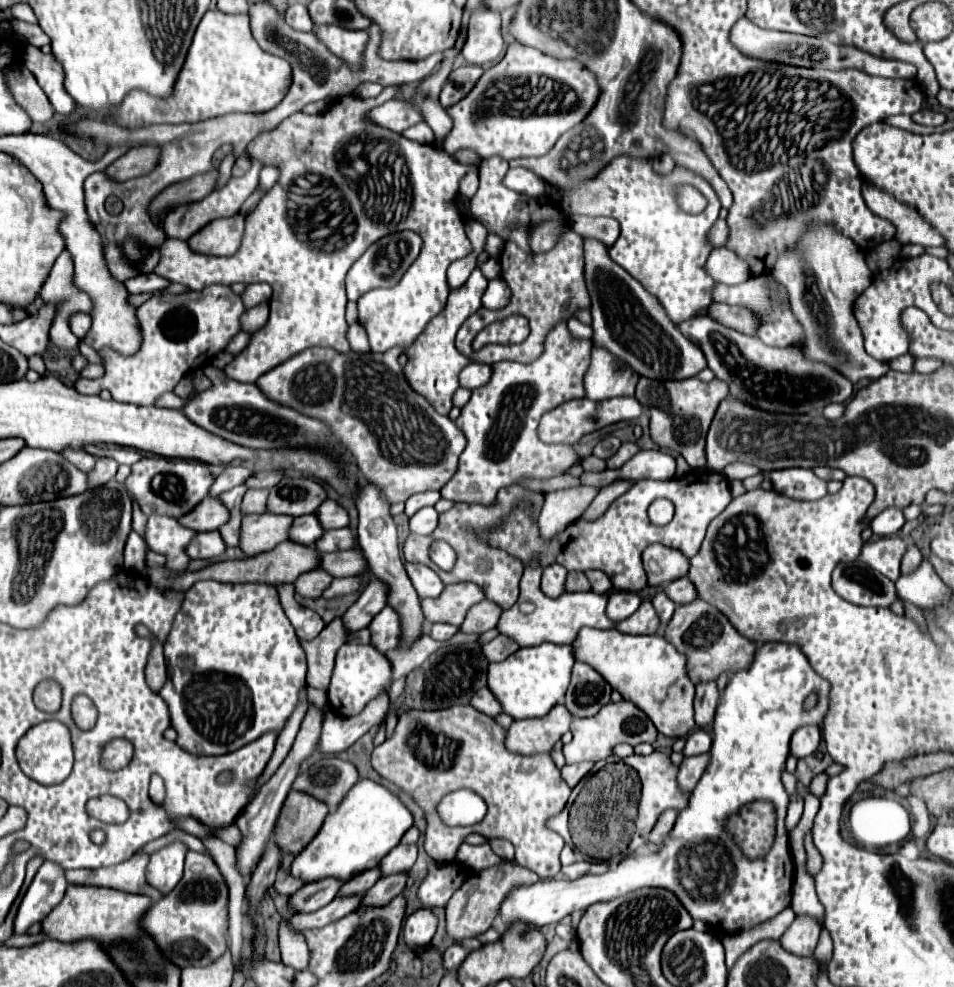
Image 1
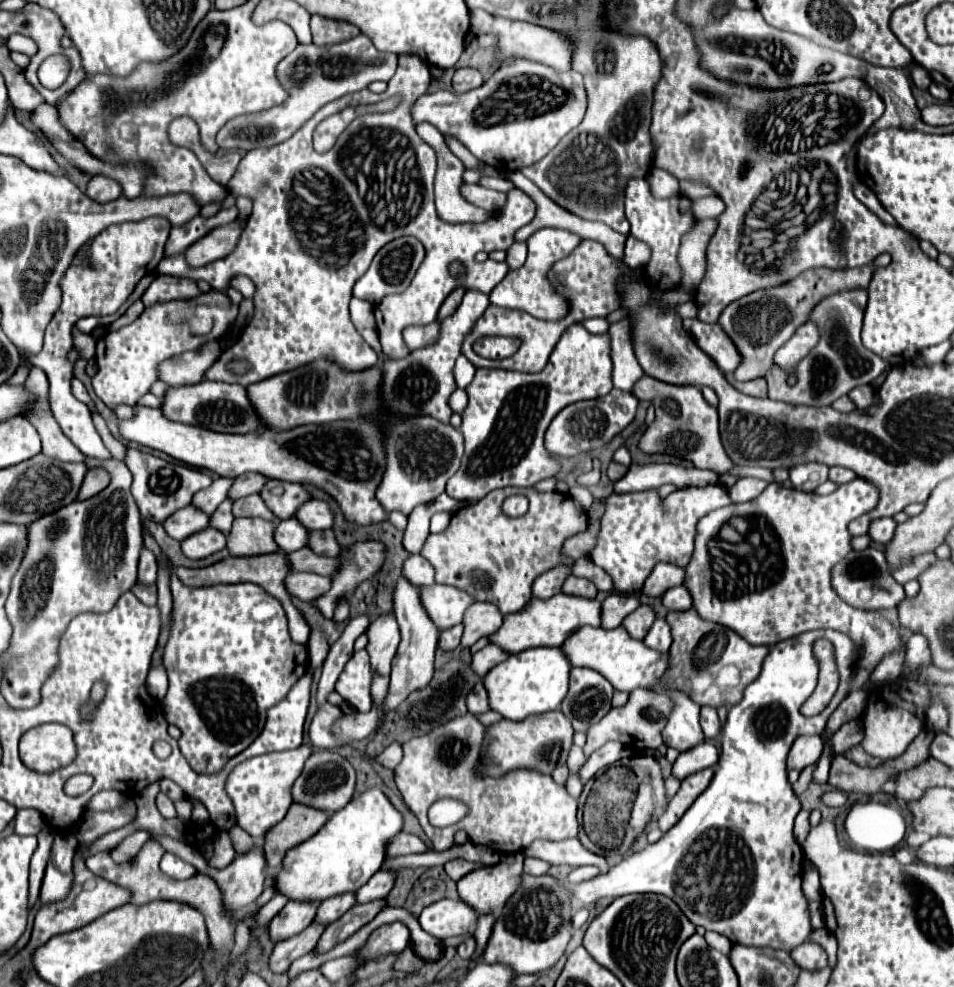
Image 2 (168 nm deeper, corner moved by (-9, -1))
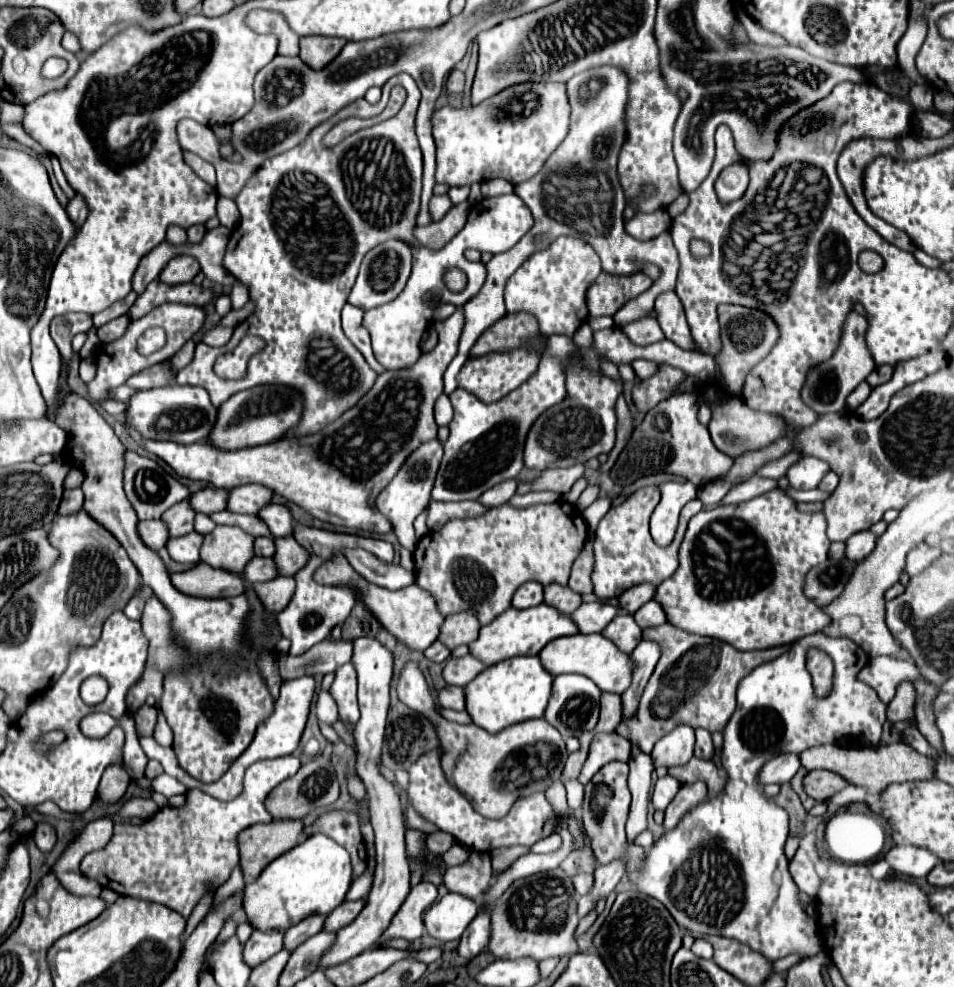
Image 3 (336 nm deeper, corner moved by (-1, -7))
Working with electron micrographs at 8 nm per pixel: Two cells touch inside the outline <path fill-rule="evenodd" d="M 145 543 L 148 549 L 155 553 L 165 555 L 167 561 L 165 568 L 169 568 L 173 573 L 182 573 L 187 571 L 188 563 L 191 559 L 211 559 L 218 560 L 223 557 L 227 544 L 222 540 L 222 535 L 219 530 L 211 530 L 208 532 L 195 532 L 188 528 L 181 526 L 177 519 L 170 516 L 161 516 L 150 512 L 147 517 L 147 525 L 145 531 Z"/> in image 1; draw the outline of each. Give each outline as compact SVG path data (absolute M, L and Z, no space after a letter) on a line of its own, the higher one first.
M150 512L147 517L145 543L148 549L165 555L165 568L173 573L187 571L191 558L186 555L186 546L193 541L195 530L181 526L177 519Z
M219 530L198 532L194 535L193 541L186 546L186 555L191 559L218 560L223 557L227 544L222 540Z

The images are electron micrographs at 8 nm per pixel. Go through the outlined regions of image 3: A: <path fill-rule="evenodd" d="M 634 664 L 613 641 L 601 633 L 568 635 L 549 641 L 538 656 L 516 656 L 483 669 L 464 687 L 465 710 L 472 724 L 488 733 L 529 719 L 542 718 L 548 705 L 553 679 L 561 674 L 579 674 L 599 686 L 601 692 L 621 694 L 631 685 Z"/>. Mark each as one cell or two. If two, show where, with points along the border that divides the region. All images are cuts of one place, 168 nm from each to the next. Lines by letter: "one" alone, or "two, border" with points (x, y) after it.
A: two, border (538, 655), (540, 664), (554, 677)

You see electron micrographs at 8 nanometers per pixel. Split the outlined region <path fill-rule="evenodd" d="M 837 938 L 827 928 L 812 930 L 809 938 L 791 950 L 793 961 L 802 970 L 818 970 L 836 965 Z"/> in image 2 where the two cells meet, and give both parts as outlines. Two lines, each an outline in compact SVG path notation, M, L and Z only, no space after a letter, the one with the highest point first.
M819 928L812 930L808 940L818 943L818 945L821 945L825 949L828 955L828 966L834 968L834 965L836 965L838 942L837 938L833 936L833 933L830 933L827 928Z
M811 940L797 945L791 950L790 955L802 970L818 970L828 966L827 952L821 945Z

